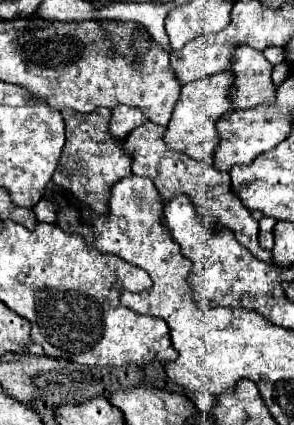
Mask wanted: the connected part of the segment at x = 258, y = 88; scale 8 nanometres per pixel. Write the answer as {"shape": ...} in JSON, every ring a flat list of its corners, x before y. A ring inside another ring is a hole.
{"shape":[[242,46,242,48,234,48,234,64,230,66,230,72,234,76,234,88,230,88,230,100,234,100,234,110,244,110,244,108,252,108,258,104,272,104,274,102,274,94,276,88,272,84,272,64,264,58,262,52,250,48,250,46]]}

